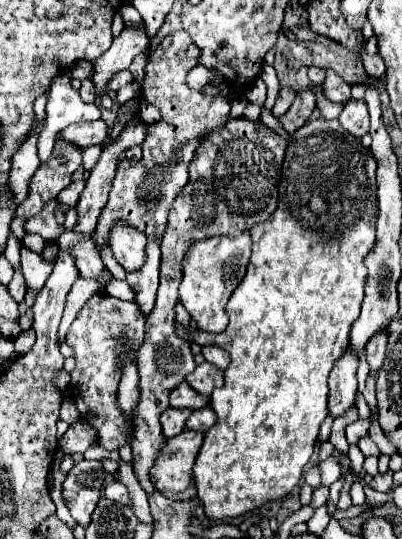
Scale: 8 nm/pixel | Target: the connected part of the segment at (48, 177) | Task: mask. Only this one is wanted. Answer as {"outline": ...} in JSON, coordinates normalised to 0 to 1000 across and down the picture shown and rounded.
{"outline":[[[137,258],[127,295],[102,302],[72,340],[72,358],[62,373],[42,384],[42,403],[87,403],[117,373],[137,369],[157,347],[177,340],[177,325],[201,310],[206,276],[167,265],[162,258]]]}

